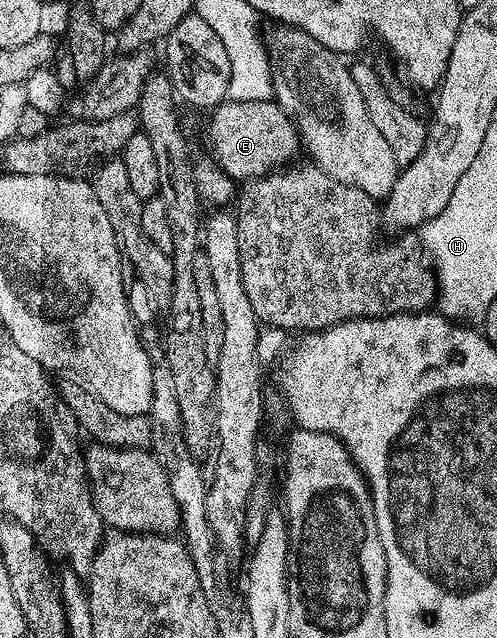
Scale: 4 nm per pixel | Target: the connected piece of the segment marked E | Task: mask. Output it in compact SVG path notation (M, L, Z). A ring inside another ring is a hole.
M225 100L209 114L212 114L208 118L208 146L212 149L211 161L222 167L234 180L251 180L260 178L263 174L270 174L289 165L295 159L292 157L298 152L301 153L302 139L296 129L296 123L274 100L267 102Z

